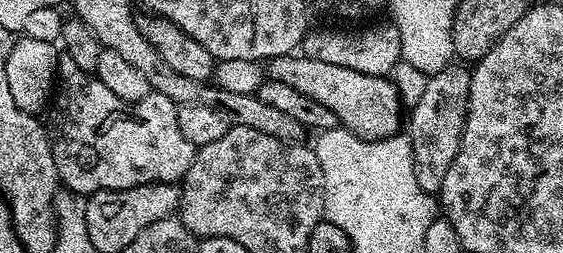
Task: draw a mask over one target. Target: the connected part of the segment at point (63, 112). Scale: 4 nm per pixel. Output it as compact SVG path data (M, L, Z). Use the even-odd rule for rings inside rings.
M65 51L58 54L57 76L52 104L48 109L48 132L59 182L69 192L89 195L105 189L127 189L156 183L172 185L186 176L188 167L192 167L196 147L184 139L178 126L178 105L172 99L153 91L139 101L120 99L112 95L112 91L108 91L97 76L80 71Z

